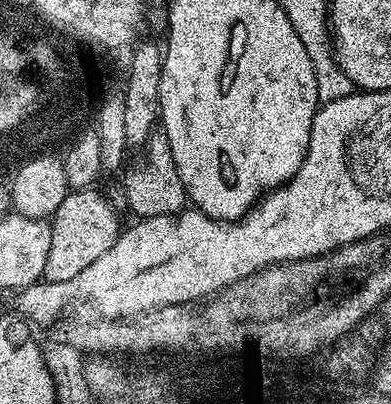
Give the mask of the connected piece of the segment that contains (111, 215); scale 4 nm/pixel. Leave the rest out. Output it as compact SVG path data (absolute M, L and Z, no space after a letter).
M100 189L70 190L51 219L51 252L47 252L44 277L50 282L58 282L79 276L87 264L99 260L99 256L115 244L123 229L120 220Z

